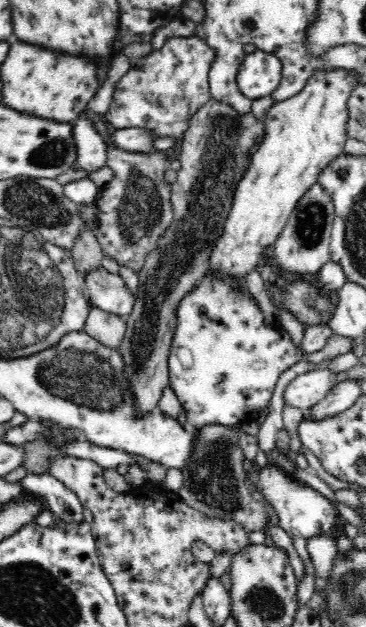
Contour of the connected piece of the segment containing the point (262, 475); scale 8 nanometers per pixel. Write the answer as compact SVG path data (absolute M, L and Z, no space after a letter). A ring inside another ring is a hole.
M267 464L264 469L256 467L253 479L259 491L263 492L265 499L273 505L278 517L278 525L289 535L293 546L295 546L295 551L303 561L305 575L301 580L298 579L296 599L298 608L308 605L316 593L316 589L314 589L316 587L315 579L318 576L316 575L313 563L310 561L305 539L313 537L313 535L321 535L322 532L329 537L333 537L331 529L333 529L333 525L335 525L335 519L337 519L335 515L337 515L338 512L328 498L316 490L313 490L306 483L299 484L297 480L294 480L294 478L287 475L287 473L283 473L277 466Z

